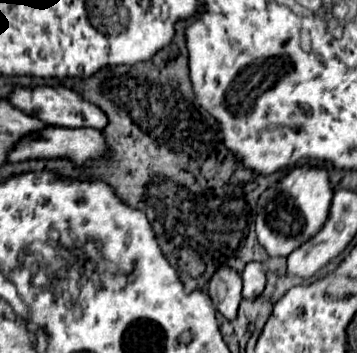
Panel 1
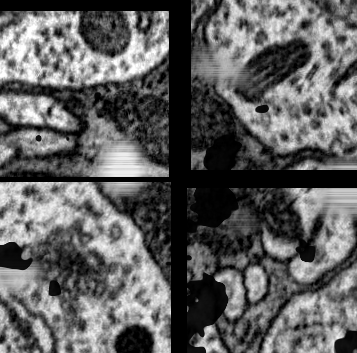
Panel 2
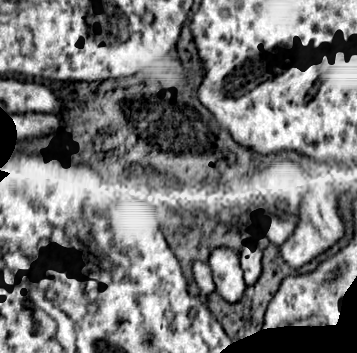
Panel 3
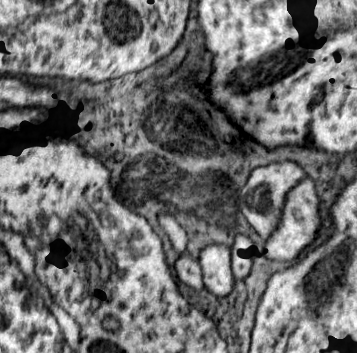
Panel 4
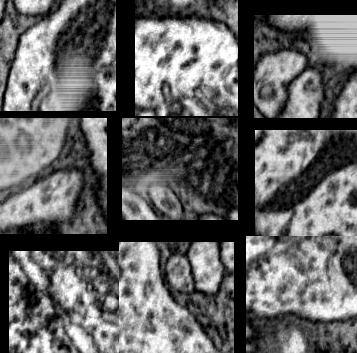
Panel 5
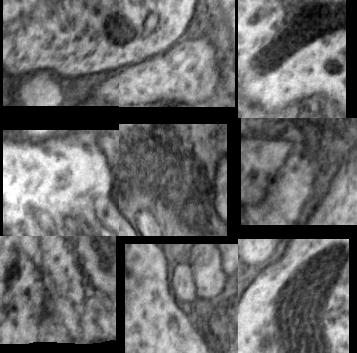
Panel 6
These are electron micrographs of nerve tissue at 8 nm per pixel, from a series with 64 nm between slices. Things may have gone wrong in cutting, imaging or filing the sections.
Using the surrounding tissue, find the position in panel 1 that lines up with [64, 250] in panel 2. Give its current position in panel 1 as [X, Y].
[72, 239]

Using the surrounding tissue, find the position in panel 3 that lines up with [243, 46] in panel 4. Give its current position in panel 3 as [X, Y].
[242, 47]

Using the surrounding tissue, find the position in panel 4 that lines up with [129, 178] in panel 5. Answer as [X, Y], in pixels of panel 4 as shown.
[128, 195]

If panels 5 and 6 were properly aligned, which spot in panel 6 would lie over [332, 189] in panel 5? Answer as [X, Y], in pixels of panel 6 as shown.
[307, 58]

